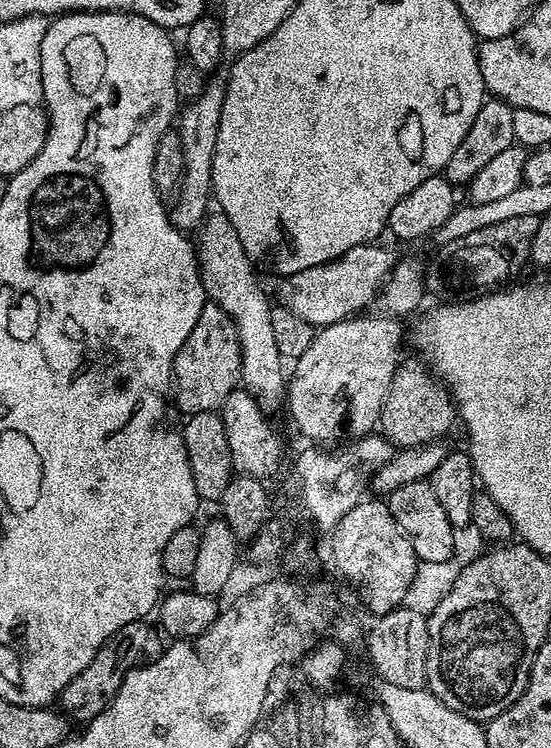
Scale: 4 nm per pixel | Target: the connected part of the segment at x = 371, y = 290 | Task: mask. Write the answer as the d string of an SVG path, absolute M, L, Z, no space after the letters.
M376 242L354 246L354 250L346 250L346 254L336 260L327 260L325 264L310 266L306 270L298 270L298 274L283 277L279 281L279 303L314 326L336 324L363 313L367 309L364 307L379 297L394 267L394 256L380 246Z

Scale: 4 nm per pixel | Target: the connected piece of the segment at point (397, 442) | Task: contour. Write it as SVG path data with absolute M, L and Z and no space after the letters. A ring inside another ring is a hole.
M404 358L396 365L386 402L380 411L379 431L385 440L400 450L443 441L452 423L458 420L456 405L452 403L448 389L433 375L423 359L416 359Z

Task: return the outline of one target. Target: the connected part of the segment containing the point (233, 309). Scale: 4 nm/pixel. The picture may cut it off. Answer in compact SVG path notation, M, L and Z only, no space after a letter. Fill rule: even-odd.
M219 210L209 211L199 229L200 240L196 244L196 262L200 265L200 281L205 297L218 305L234 322L240 339L242 366L240 378L243 391L249 392L265 414L273 414L286 404L286 361L274 339L274 326L270 326L270 314L274 307L268 301L260 285L258 269L250 262L248 250L238 239L238 230L230 226L230 216Z

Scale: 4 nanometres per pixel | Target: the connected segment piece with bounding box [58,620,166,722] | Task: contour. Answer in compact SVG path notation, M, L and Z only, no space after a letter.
M135 620L115 632L104 643L102 650L94 654L94 662L90 662L90 666L86 666L86 670L82 670L78 678L74 678L62 689L58 697L59 711L72 722L76 720L87 722L102 714L102 710L110 706L114 694L118 694L126 674L130 674L135 668L140 668L144 664L154 662L164 651L165 641L161 633L155 627L153 628L144 620Z

